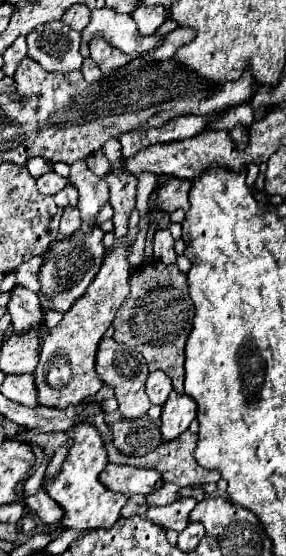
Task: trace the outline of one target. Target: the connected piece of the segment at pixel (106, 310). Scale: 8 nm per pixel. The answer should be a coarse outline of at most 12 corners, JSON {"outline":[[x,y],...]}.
{"outline":[[111,248],[87,292],[43,342],[41,406],[103,388],[95,356],[135,270]]}

